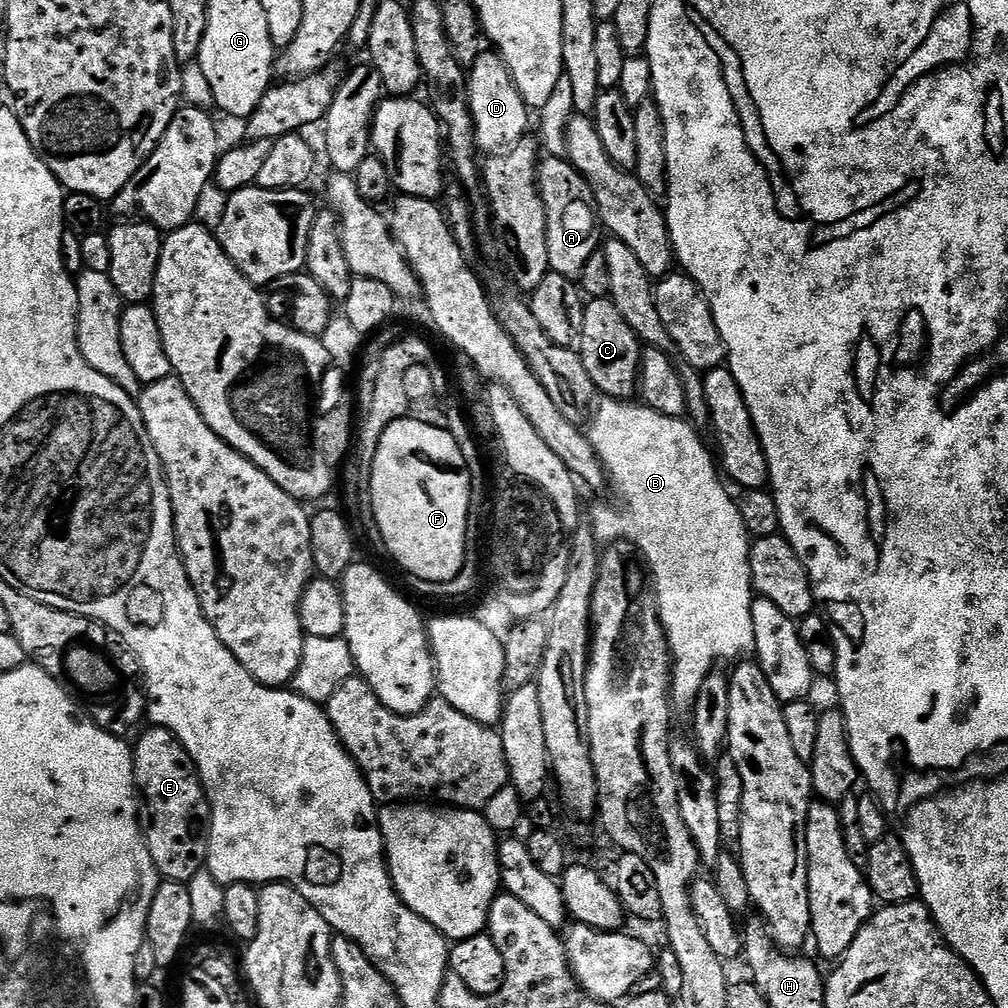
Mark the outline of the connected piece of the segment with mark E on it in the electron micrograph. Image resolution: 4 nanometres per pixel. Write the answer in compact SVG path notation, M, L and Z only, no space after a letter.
M155 726L145 727L145 732L137 738L132 748L132 765L134 778L142 804L148 807L146 812L146 839L150 858L154 862L157 873L165 881L172 881L187 885L205 867L208 859L208 830L210 827L210 809L208 798L204 795L204 785L196 773L194 762L190 754L186 754L184 747L172 732Z

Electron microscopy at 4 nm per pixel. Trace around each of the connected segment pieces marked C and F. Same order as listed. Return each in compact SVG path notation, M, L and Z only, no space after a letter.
M592 298L585 303L578 351L582 366L586 366L586 374L590 374L590 382L594 382L601 397L628 402L637 395L642 343L611 299Z
M396 420L382 434L367 473L372 516L388 552L409 572L426 582L450 582L462 570L471 500L471 478L447 428L417 420Z

